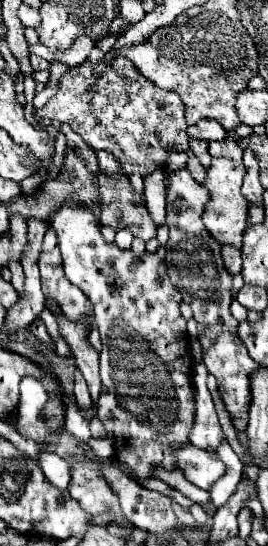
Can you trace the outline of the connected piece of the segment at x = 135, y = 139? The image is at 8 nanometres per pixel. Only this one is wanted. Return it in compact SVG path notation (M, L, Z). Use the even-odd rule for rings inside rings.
M122 56L114 58L114 62L84 62L76 68L70 68L58 80L58 92L46 102L44 108L36 110L36 120L58 120L70 124L70 128L80 134L88 146L110 152L120 162L124 174L138 172L146 176L156 168L164 168L168 146L174 146L176 150L188 150L188 124L184 120L184 104L180 96L154 86L130 60Z

